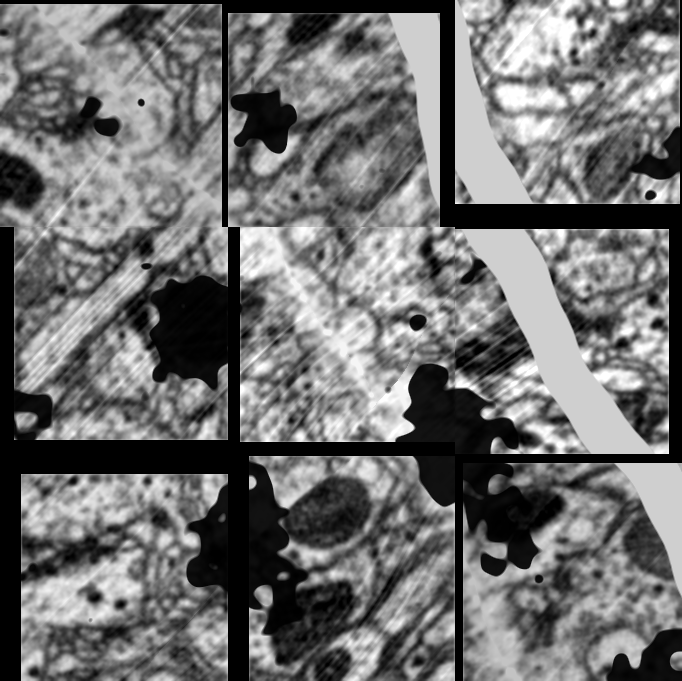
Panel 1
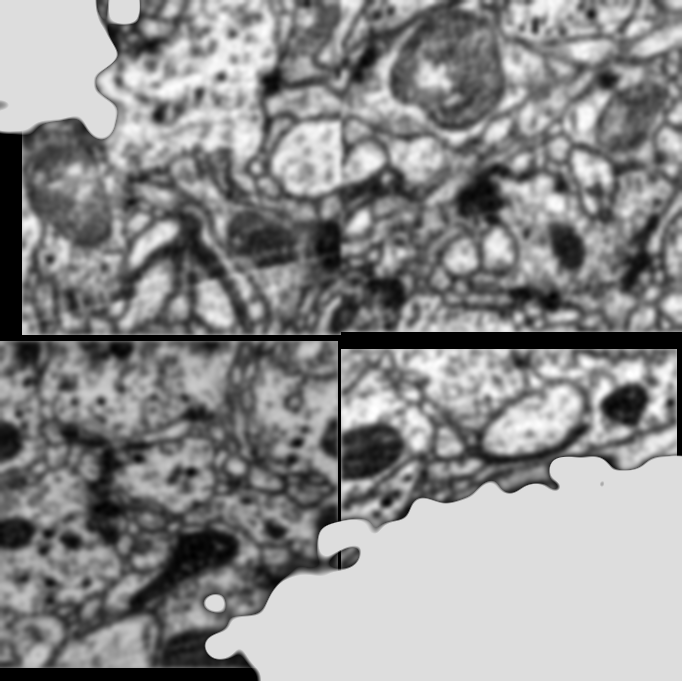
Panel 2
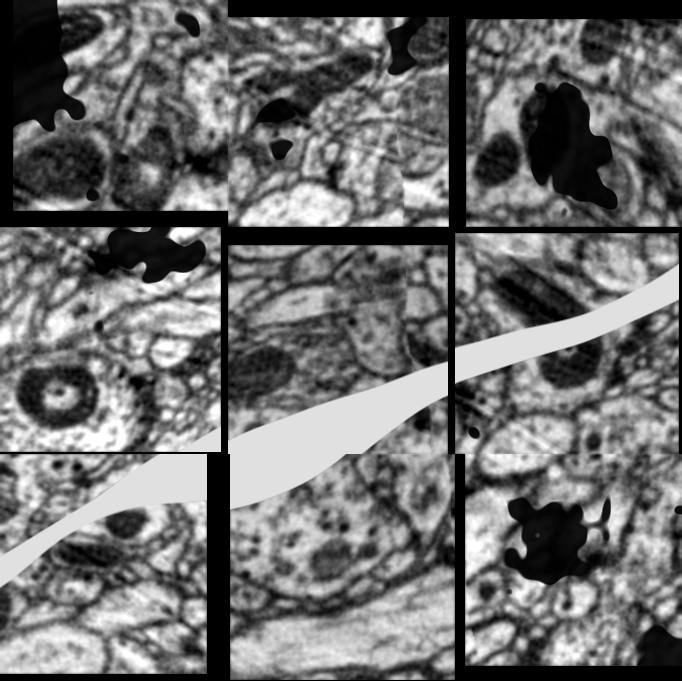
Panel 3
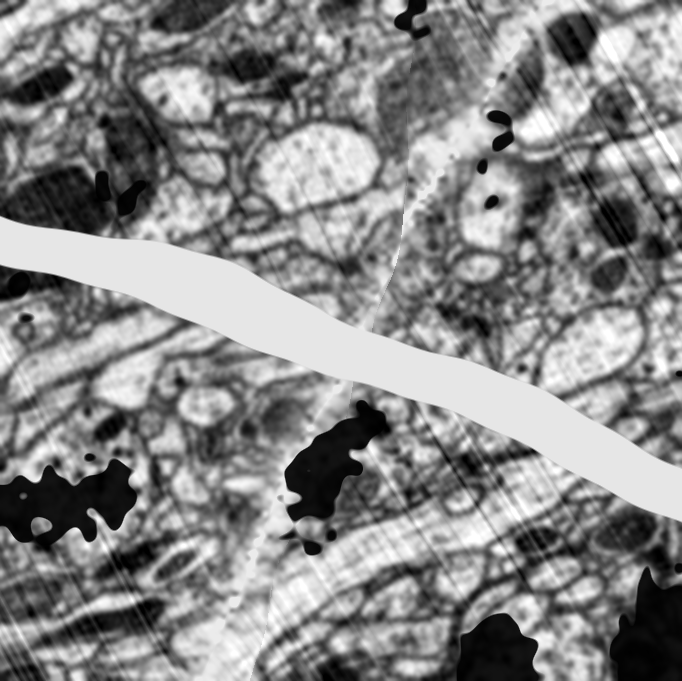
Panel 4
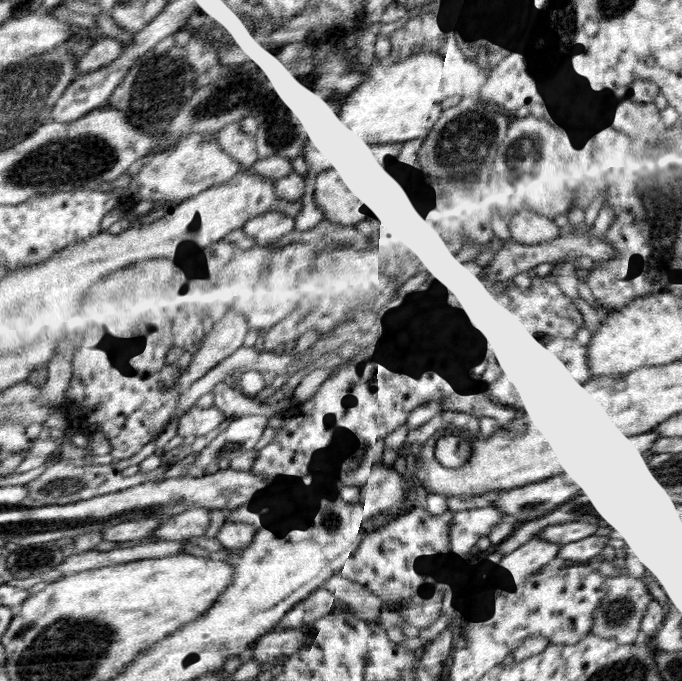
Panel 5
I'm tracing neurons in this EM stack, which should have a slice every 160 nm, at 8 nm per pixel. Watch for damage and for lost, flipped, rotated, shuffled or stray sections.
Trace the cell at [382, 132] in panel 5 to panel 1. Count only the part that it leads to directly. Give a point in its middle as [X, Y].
[252, 242]

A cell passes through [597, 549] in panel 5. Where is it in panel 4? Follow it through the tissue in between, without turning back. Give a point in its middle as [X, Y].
[585, 591]

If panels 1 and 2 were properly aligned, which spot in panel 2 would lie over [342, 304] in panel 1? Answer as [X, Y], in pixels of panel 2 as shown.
[419, 223]

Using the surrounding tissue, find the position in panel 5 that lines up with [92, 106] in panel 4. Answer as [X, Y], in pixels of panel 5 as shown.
[121, 61]

